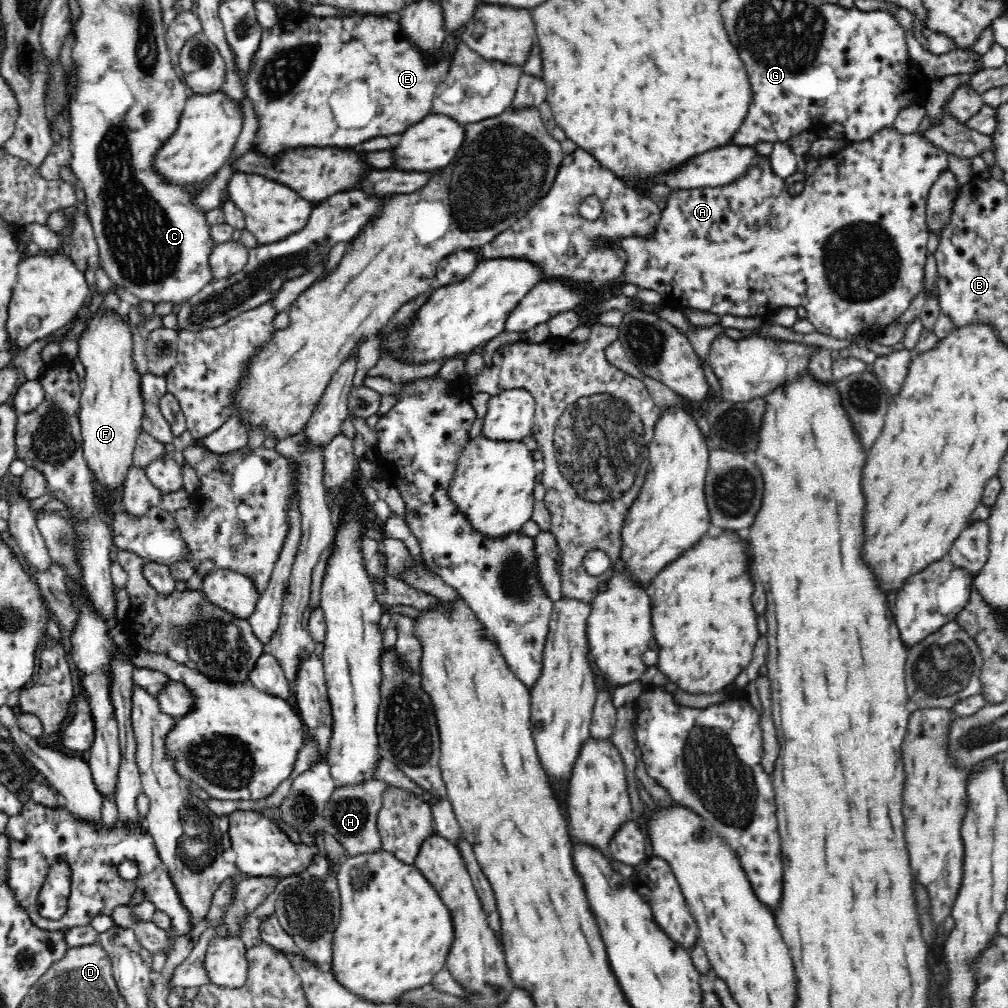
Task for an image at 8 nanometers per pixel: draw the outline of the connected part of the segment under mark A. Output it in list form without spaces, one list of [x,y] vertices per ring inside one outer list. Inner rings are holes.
[[[893,126],[888,128],[883,128],[881,131],[876,132],[876,134],[872,135],[872,138],[863,141],[852,141],[847,144],[845,148],[842,150],[836,151],[834,154],[827,156],[826,158],[820,159],[820,164],[818,164],[818,168],[816,168],[813,175],[804,180],[805,187],[800,192],[799,195],[792,196],[787,191],[787,185],[784,184],[785,178],[780,178],[774,170],[772,170],[772,166],[770,166],[770,156],[762,156],[756,155],[750,166],[746,168],[746,171],[742,172],[740,176],[737,176],[734,180],[730,181],[727,185],[715,185],[714,187],[704,187],[704,188],[691,188],[691,189],[673,189],[668,196],[666,196],[666,208],[661,210],[660,218],[658,219],[657,224],[655,225],[655,229],[646,234],[646,236],[639,237],[638,235],[634,235],[624,240],[621,240],[621,247],[626,251],[627,261],[625,267],[623,268],[623,282],[633,284],[637,290],[642,288],[648,288],[648,290],[656,290],[658,294],[662,295],[663,305],[671,306],[673,308],[682,309],[686,307],[690,310],[696,310],[696,312],[710,312],[710,314],[716,314],[718,317],[724,316],[727,314],[738,316],[738,317],[750,317],[757,316],[759,313],[762,313],[766,306],[772,310],[778,310],[781,307],[793,307],[800,306],[805,307],[807,312],[807,320],[812,323],[812,326],[816,328],[816,332],[820,332],[822,334],[826,334],[829,337],[838,338],[838,340],[844,340],[847,338],[852,339],[858,334],[868,334],[870,337],[874,335],[878,335],[884,330],[888,324],[892,324],[894,320],[900,318],[904,311],[910,306],[910,303],[916,295],[923,290],[924,283],[924,268],[928,256],[928,234],[930,234],[928,216],[926,207],[927,207],[927,198],[929,195],[930,187],[932,183],[936,180],[938,173],[944,168],[948,167],[947,160],[948,152],[946,152],[943,148],[940,148],[938,145],[935,145],[930,141],[930,139],[926,139],[922,133],[914,132],[912,134],[900,134]]]

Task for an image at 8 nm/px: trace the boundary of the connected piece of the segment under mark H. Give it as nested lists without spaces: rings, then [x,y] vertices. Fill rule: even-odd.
[[[370,780],[357,787],[337,787],[325,807],[324,831],[346,849],[348,857],[374,852],[382,848],[381,838],[377,831],[377,816],[383,806],[384,792],[390,788],[386,780]]]

